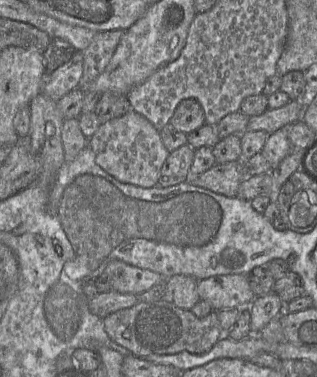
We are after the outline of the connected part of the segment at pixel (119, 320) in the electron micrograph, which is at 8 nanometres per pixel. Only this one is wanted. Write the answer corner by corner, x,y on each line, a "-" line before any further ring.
163,299
156,302
138,302
130,308
118,310
103,318
103,323
105,332
112,341
141,358
151,354
168,355
182,351
203,354
208,352
225,334
220,326
217,311
212,311
205,317
197,317
191,310
179,308

